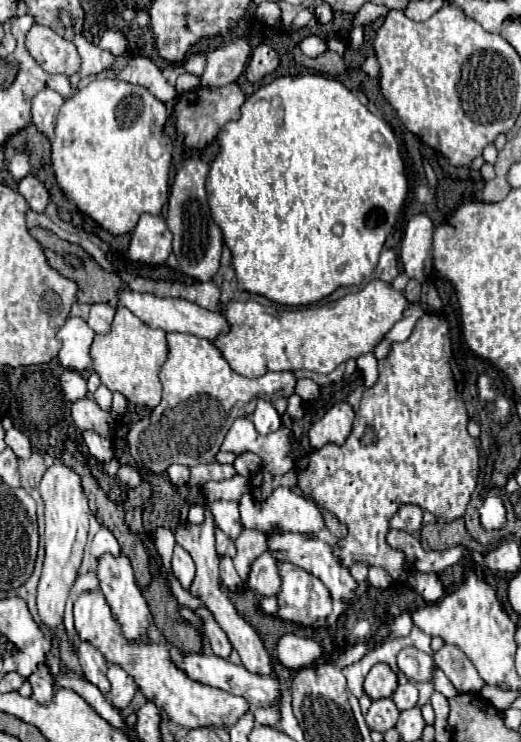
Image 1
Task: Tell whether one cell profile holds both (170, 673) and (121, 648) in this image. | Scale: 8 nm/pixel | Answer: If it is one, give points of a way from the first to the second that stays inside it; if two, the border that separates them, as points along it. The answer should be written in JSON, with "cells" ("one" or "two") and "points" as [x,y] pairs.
{"cells":"one","points":[[146,665]]}

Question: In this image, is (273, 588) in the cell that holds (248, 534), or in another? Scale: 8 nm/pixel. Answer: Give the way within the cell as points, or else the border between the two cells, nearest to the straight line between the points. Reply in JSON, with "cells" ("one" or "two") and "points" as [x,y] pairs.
{"cells":"two","points":[[246,588],[251,563],[253,563],[253,561],[257,559],[259,555],[264,554],[264,552],[268,550]]}

